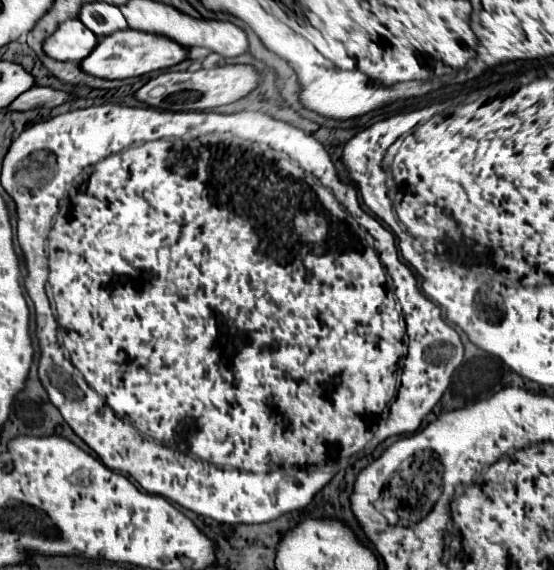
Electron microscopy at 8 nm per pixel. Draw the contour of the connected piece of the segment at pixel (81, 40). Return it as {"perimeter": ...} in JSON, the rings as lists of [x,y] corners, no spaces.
{"perimeter":[[[70,19],[64,21],[54,35],[50,35],[44,41],[44,51],[48,57],[56,61],[82,61],[86,59],[98,43],[98,35],[92,35],[80,19]]]}

